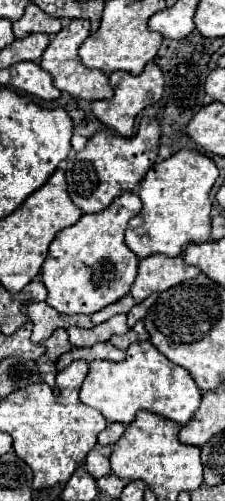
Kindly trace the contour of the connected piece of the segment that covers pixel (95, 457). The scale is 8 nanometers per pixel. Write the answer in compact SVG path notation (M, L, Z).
M96 444L94 450L90 450L88 458L86 458L86 470L98 480L102 476L108 476L110 470L110 454L112 454L112 446L100 446Z

